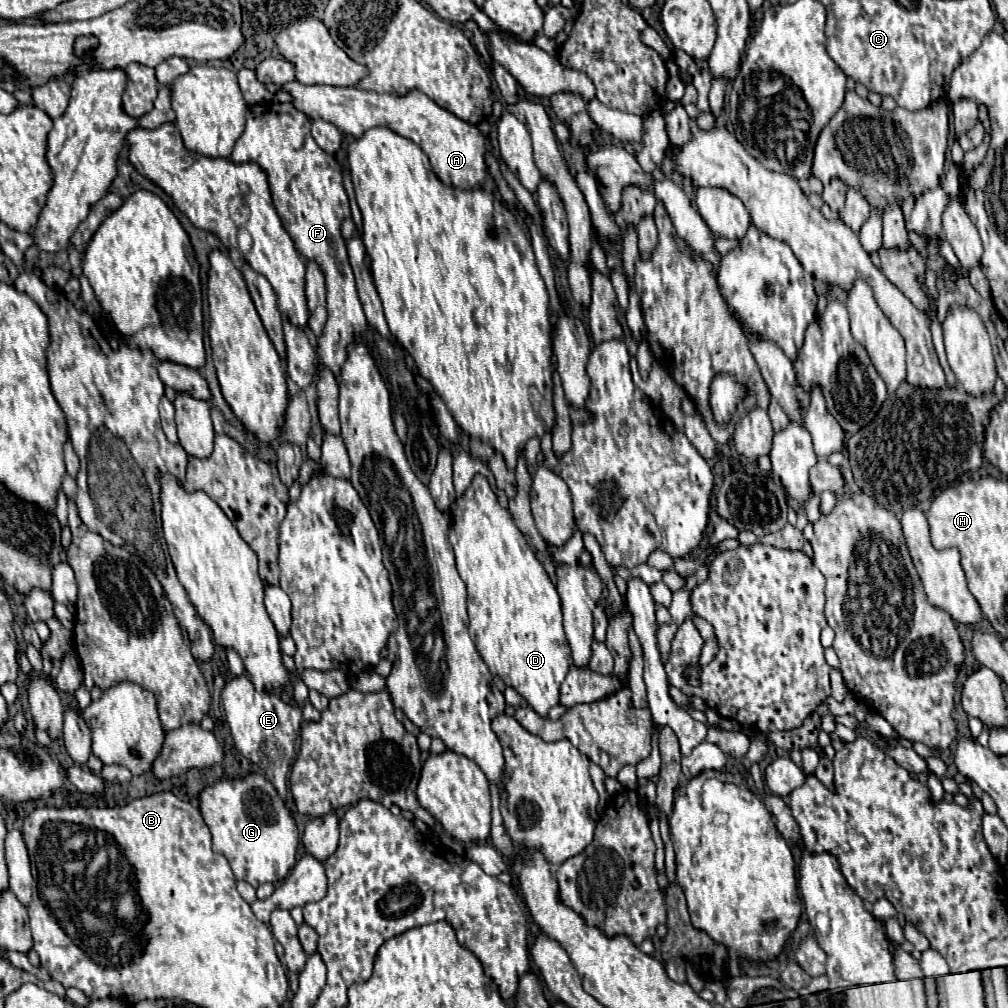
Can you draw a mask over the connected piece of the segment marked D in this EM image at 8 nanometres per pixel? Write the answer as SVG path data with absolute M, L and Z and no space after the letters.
M476 474L470 488L458 500L450 528L450 544L456 554L456 566L460 578L468 588L468 614L470 632L482 660L492 674L500 676L506 686L514 688L542 718L548 718L548 710L560 702L560 684L568 670L574 666L572 652L562 628L562 606L554 582L546 574L544 566L534 556L524 534L514 524L508 510L498 504L488 480Z

